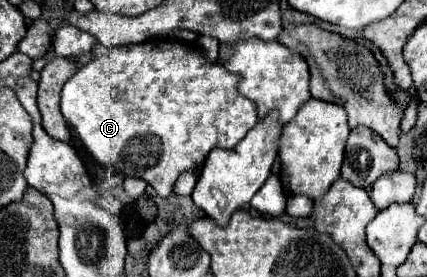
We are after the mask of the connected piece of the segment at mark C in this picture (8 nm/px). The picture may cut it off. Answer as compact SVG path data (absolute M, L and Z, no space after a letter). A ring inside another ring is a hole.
M153 39L139 45L109 49L97 43L93 53L93 61L83 65L75 77L63 85L63 117L97 161L121 169L127 177L145 179L165 199L173 195L173 185L183 171L201 167L215 147L235 147L259 121L255 103L235 91L239 77L225 71L219 63L207 63L195 45L191 47L177 39Z

